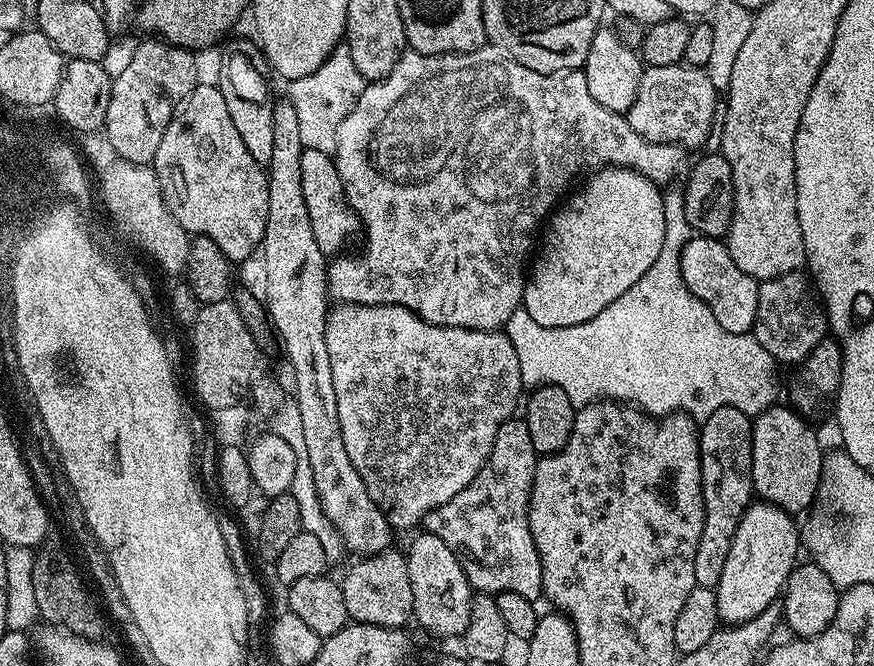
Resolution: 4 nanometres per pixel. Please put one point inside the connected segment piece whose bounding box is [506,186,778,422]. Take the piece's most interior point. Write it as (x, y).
(659, 348)

